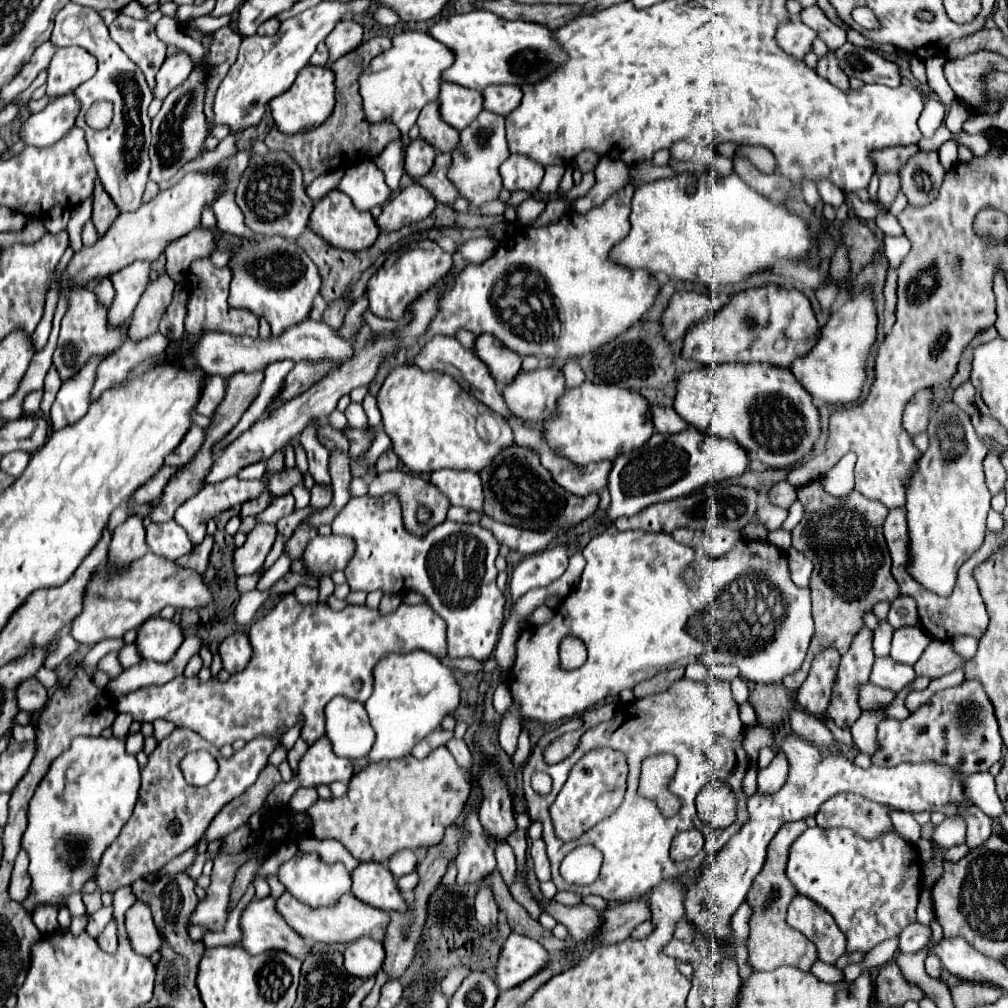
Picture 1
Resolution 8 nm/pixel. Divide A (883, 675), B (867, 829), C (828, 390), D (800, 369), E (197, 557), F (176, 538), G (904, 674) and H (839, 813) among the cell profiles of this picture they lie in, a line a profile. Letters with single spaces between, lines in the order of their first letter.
A G
B H
C D
E
F

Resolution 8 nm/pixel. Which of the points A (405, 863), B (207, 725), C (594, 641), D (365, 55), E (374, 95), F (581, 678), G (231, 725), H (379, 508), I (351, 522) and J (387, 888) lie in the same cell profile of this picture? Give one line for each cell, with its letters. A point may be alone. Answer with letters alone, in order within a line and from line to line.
A
B G
C F
D
E
H I
J

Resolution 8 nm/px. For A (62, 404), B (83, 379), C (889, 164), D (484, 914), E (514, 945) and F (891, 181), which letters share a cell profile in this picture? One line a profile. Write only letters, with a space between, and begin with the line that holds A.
A B
C
D
E
F

